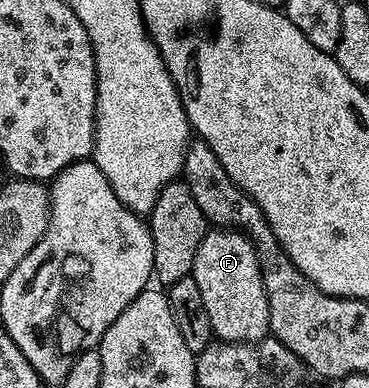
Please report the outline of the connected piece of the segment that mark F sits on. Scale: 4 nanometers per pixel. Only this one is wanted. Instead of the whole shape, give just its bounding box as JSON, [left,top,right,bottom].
[192,229,269,343]

